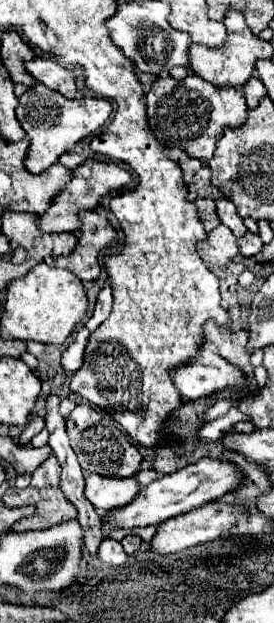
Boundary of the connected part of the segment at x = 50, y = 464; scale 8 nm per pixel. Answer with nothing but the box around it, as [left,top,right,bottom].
[32,451,60,487]

